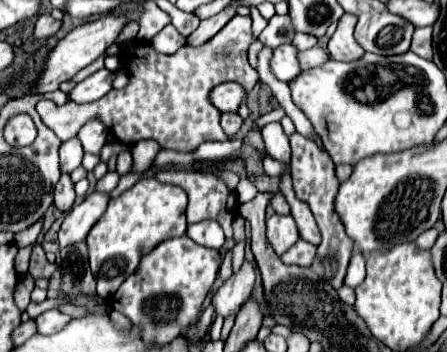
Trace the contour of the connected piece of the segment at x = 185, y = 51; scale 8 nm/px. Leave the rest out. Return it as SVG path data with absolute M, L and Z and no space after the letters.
M234 16L206 44L202 44L198 48L182 46L178 52L174 52L170 56L156 52L154 46L148 42L128 44L128 46L124 46L124 52L120 52L122 68L128 72L128 78L130 78L122 90L110 90L106 96L102 96L100 100L96 100L92 104L66 102L64 106L54 106L50 100L40 100L38 102L38 114L40 114L42 122L48 128L52 128L60 140L74 138L78 134L78 130L94 116L98 116L104 122L104 126L108 128L108 132L122 144L136 144L140 140L156 140L160 144L160 148L164 148L164 150L192 152L192 148L198 148L202 142L226 140L228 136L224 134L224 130L218 124L220 112L212 106L212 102L208 100L208 94L212 92L214 86L218 86L220 82L228 82L228 80L236 80L238 84L242 84L246 88L246 92L250 92L254 88L254 84L258 82L258 74L248 64L248 58L246 58L246 50L252 42L250 26L252 26L250 16Z

